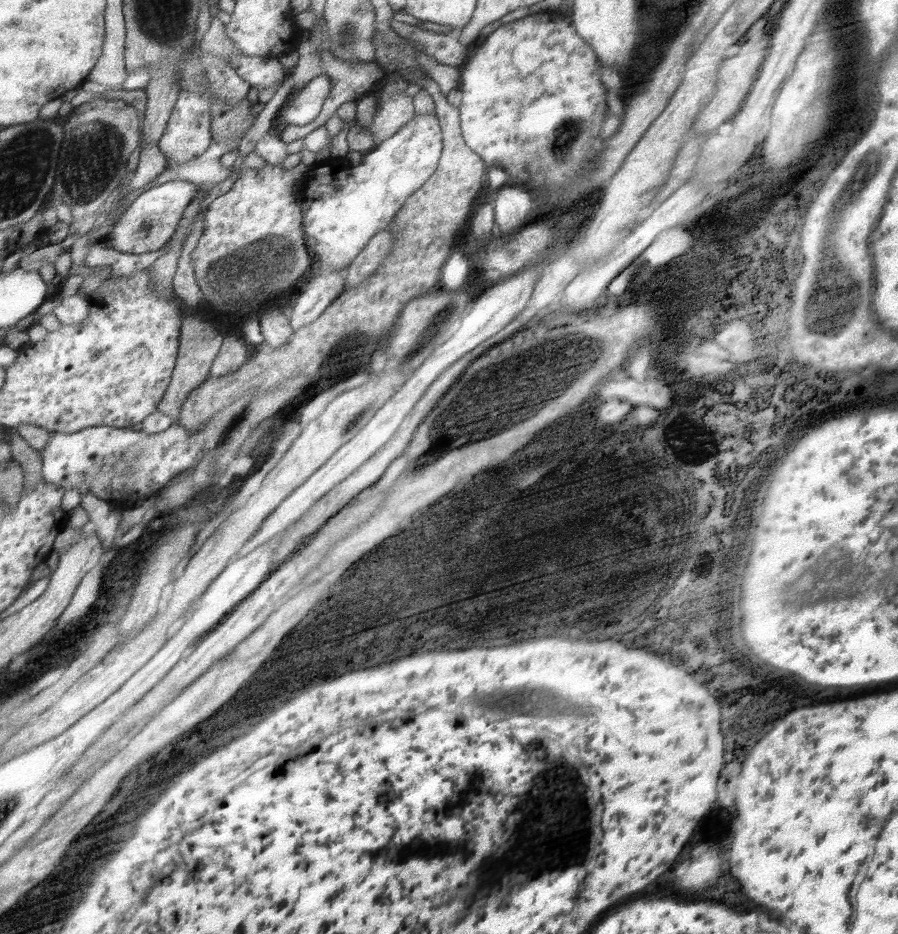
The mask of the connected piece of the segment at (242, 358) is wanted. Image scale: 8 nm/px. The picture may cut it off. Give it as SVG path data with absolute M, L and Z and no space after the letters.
M231 332L225 336L225 344L213 364L211 376L227 376L245 366L251 358L253 356L249 356L249 346L241 340L241 336Z

